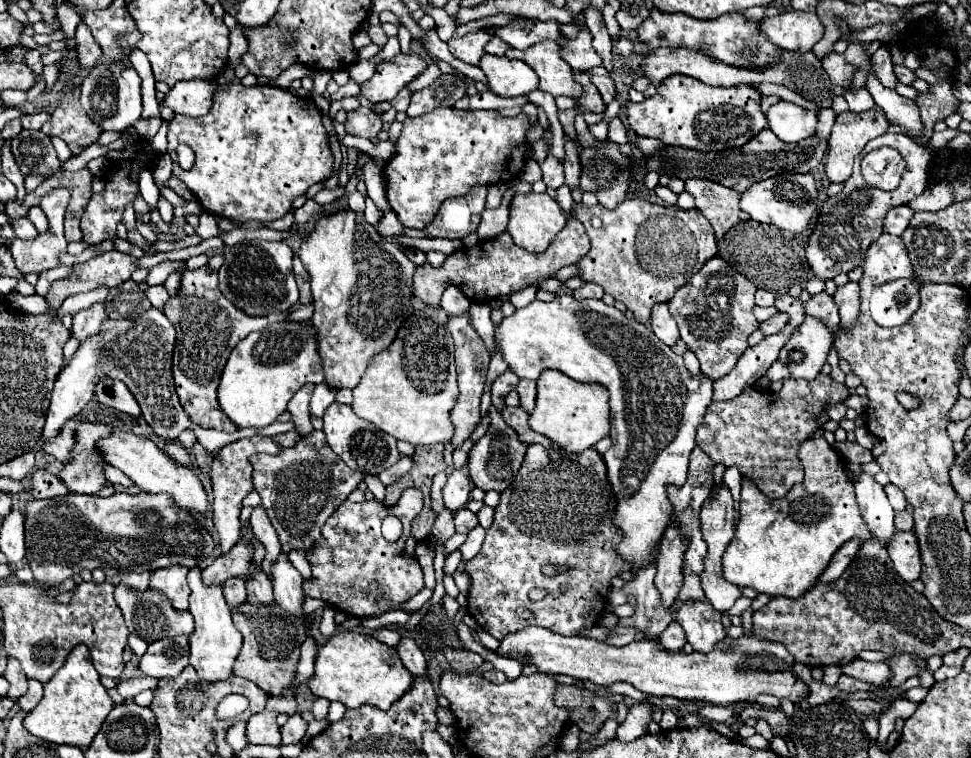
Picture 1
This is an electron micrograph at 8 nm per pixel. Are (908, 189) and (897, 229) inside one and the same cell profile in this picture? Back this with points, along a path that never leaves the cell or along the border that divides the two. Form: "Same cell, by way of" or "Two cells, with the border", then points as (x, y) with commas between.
Two cells, with the border (884, 233), (885, 216), (889, 213), (889, 210), (892, 210), (897, 206), (907, 205)

